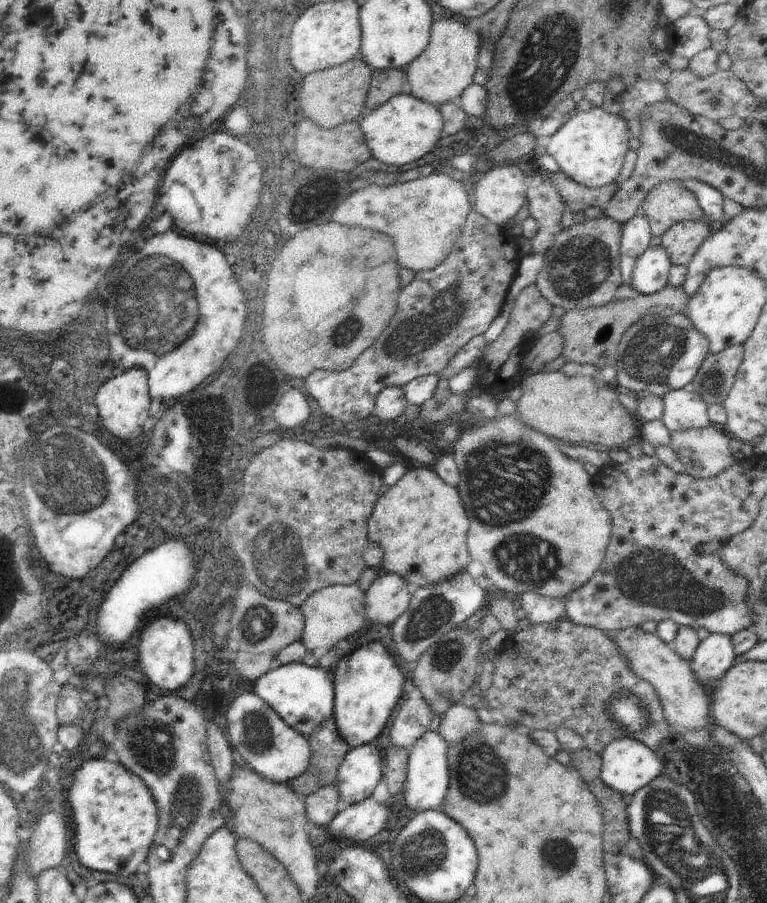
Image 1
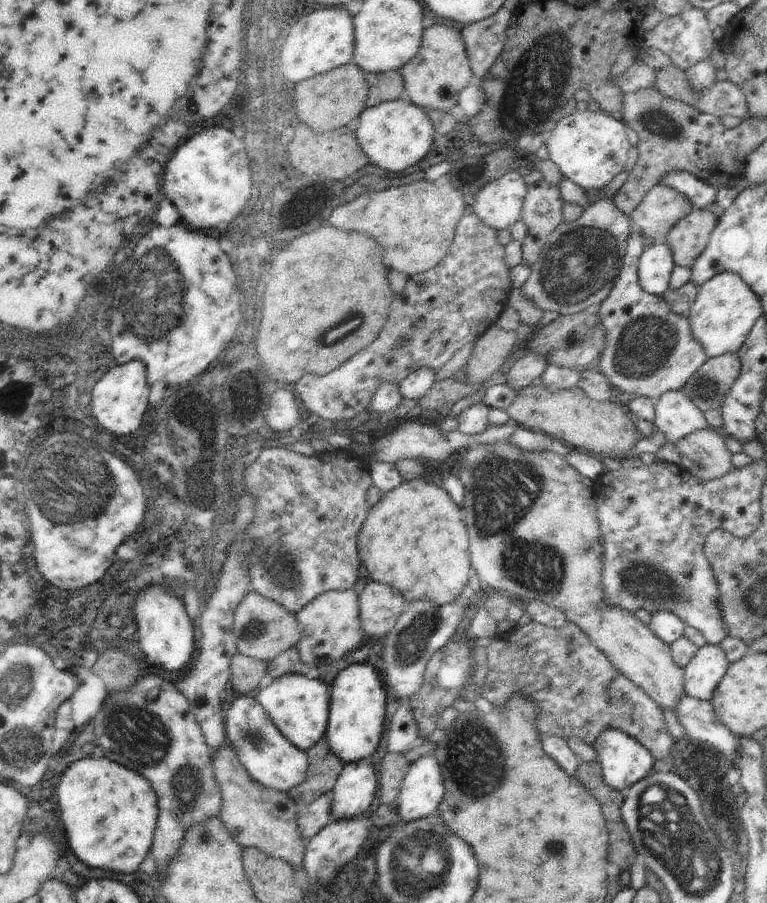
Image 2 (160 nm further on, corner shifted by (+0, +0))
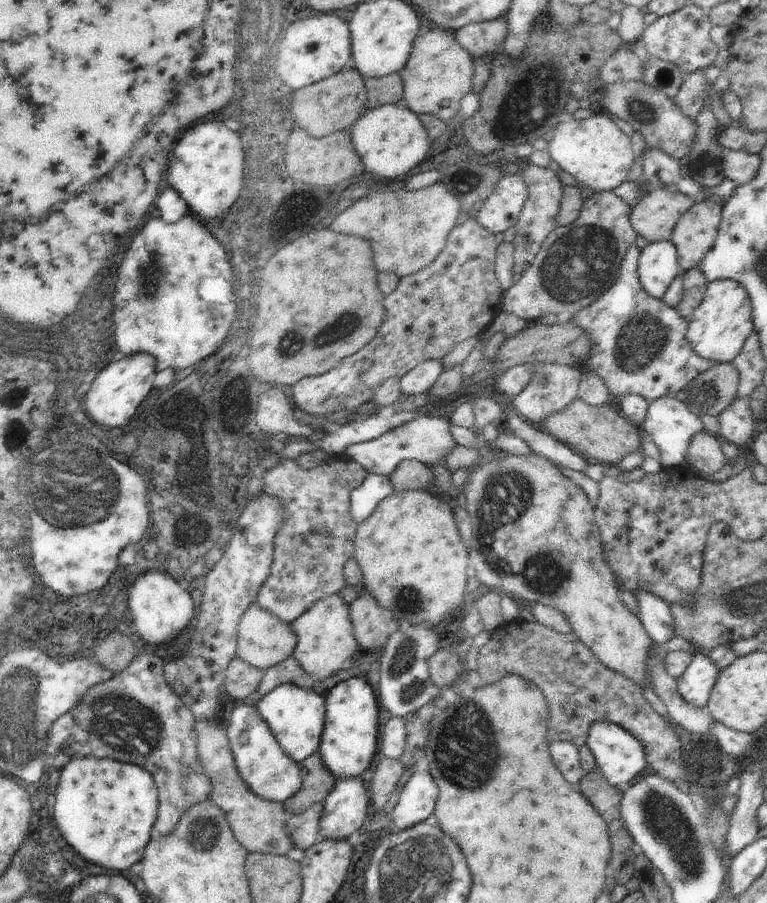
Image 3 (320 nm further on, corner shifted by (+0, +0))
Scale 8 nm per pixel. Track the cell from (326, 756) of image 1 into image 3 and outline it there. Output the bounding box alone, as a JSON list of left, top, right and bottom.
[283,751,337,816]

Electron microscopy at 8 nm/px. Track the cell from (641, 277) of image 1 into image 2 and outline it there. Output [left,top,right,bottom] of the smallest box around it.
[639,244,675,296]

